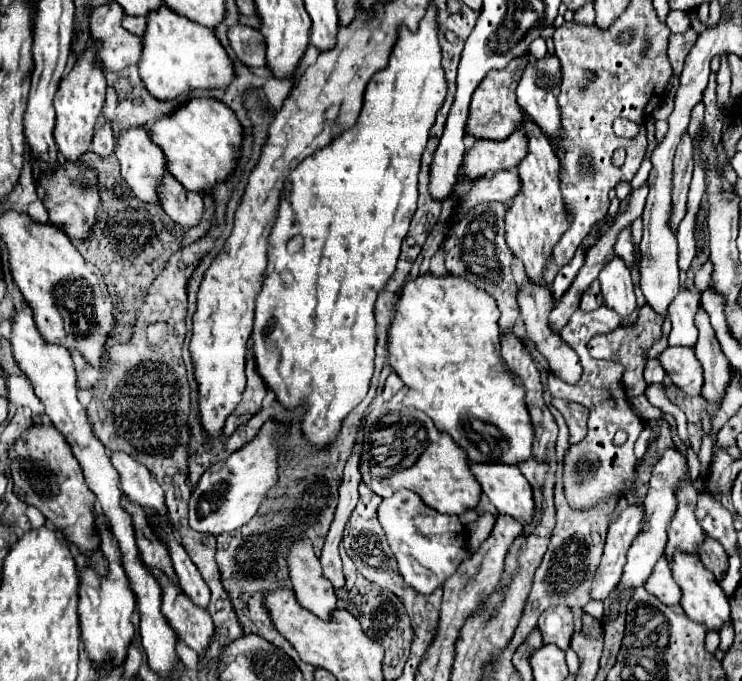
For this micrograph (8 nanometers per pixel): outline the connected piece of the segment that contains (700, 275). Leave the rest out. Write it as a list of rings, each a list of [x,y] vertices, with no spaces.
[[[707,260],[701,267],[701,269],[696,273],[694,278],[694,285],[698,290],[705,291],[706,289],[708,289],[712,272],[713,265],[711,261]]]

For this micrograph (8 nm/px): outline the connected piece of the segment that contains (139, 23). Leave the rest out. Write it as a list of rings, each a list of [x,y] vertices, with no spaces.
[[[125,17],[123,19],[123,27],[127,29],[127,31],[131,31],[133,35],[137,35],[137,37],[143,37],[145,35],[145,29],[147,29],[147,17]]]

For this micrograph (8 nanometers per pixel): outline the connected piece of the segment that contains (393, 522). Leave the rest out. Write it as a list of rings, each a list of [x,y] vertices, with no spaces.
[[[401,489],[391,497],[385,497],[377,507],[377,519],[389,539],[401,577],[421,595],[431,595],[439,589],[459,571],[463,559],[469,555],[465,525],[461,525],[459,517],[443,515],[427,507],[413,491]]]

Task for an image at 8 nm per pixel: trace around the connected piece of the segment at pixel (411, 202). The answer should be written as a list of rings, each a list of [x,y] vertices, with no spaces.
[[[431,3],[431,7],[427,9],[427,15],[421,19],[421,23],[419,23],[419,29],[415,31],[415,33],[409,33],[409,31],[405,31],[405,27],[403,27],[403,31],[399,31],[399,39],[397,39],[397,45],[393,47],[393,51],[391,51],[391,57],[389,57],[389,65],[383,69],[383,71],[379,71],[371,81],[369,81],[369,85],[367,85],[367,89],[365,89],[365,101],[363,101],[363,109],[361,109],[361,113],[359,113],[359,119],[357,119],[357,123],[351,127],[351,129],[347,129],[347,131],[343,131],[341,135],[337,135],[327,147],[323,147],[323,149],[319,149],[319,151],[315,151],[311,157],[307,157],[293,173],[291,173],[291,177],[287,177],[287,183],[285,183],[285,191],[283,191],[283,195],[281,195],[281,207],[279,207],[279,215],[277,215],[277,221],[275,221],[275,225],[273,225],[273,231],[271,231],[271,239],[269,239],[269,265],[267,265],[267,275],[265,275],[265,283],[263,283],[263,289],[261,289],[261,293],[259,293],[259,297],[257,297],[257,301],[255,301],[255,325],[253,325],[253,351],[255,351],[255,361],[257,361],[257,365],[259,365],[259,375],[263,375],[263,379],[267,379],[267,387],[271,387],[273,391],[275,391],[275,395],[277,395],[277,399],[285,405],[285,407],[289,407],[289,409],[293,409],[293,407],[297,407],[299,403],[303,403],[301,405],[301,427],[303,427],[303,433],[305,433],[305,437],[311,441],[311,443],[315,443],[317,447],[325,447],[327,445],[327,441],[331,441],[331,439],[335,439],[335,435],[339,433],[339,423],[347,417],[347,413],[351,411],[351,409],[355,409],[363,399],[365,399],[365,395],[367,395],[367,391],[369,391],[369,381],[371,381],[371,375],[373,375],[373,359],[375,359],[375,345],[377,345],[377,337],[375,337],[375,313],[373,313],[373,309],[375,309],[375,301],[377,301],[377,295],[379,295],[379,291],[385,287],[385,283],[391,279],[391,275],[393,275],[393,271],[395,271],[395,263],[397,263],[397,257],[399,257],[399,247],[401,247],[401,241],[403,241],[403,237],[407,235],[407,229],[409,229],[409,221],[411,221],[411,217],[413,217],[413,213],[415,213],[415,209],[417,209],[417,177],[419,177],[419,165],[421,165],[421,155],[423,155],[423,151],[425,151],[425,145],[427,145],[427,137],[429,137],[429,129],[431,129],[431,125],[435,123],[435,115],[437,115],[437,111],[439,111],[439,107],[443,105],[443,99],[445,99],[445,93],[447,93],[447,83],[445,83],[445,79],[443,79],[443,69],[441,69],[441,47],[439,47],[439,41],[437,41],[437,19],[435,19],[435,15],[437,15],[437,11],[435,11],[435,5]]]

